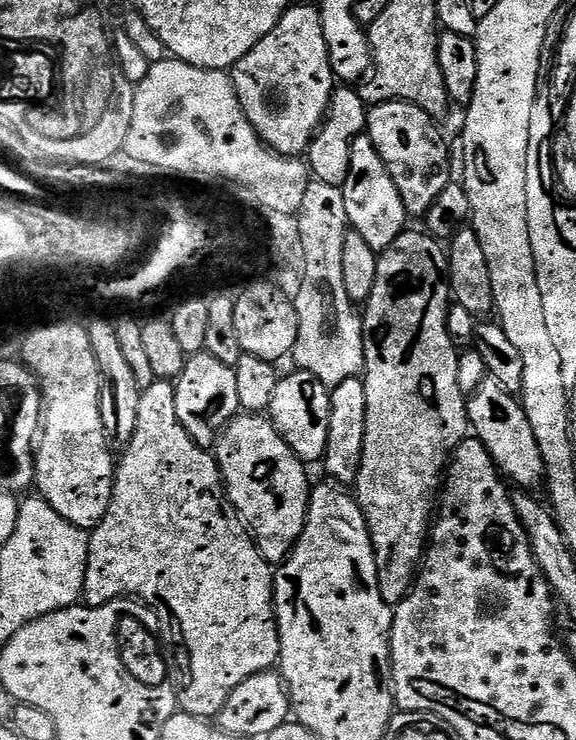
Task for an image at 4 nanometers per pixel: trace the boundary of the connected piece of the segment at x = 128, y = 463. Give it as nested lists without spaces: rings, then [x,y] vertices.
[[[156,380],[149,388],[143,389],[140,393],[140,401],[138,402],[138,422],[134,426],[134,438],[130,438],[128,447],[123,453],[124,456],[119,457],[118,467],[114,472],[114,479],[112,481],[112,501],[106,510],[106,514],[102,518],[102,522],[97,524],[95,528],[91,529],[88,538],[88,565],[86,566],[86,578],[84,579],[84,594],[83,599],[86,601],[89,608],[101,608],[103,604],[111,604],[119,601],[119,596],[141,596],[158,615],[164,619],[164,624],[168,627],[168,648],[166,644],[166,659],[170,669],[170,684],[171,687],[176,689],[176,699],[178,701],[178,708],[181,712],[189,712],[191,716],[199,716],[201,718],[214,718],[224,709],[224,704],[230,698],[232,691],[238,686],[242,686],[242,682],[246,682],[246,678],[250,678],[259,672],[269,671],[279,661],[280,658],[280,632],[276,629],[276,609],[274,607],[274,568],[264,559],[264,555],[256,548],[255,539],[246,527],[243,520],[240,519],[239,512],[232,507],[231,503],[226,502],[226,489],[224,481],[220,475],[220,466],[216,462],[215,455],[207,448],[199,448],[194,442],[194,438],[190,438],[190,434],[186,434],[186,429],[182,427],[182,422],[178,422],[178,409],[174,406],[174,394],[176,393],[176,386],[170,380]]]

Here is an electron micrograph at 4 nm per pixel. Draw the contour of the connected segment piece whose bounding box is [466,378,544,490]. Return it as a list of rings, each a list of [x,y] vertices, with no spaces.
[[[485,378],[478,390],[467,397],[466,403],[471,431],[475,439],[486,446],[501,473],[513,485],[516,483],[515,487],[520,490],[532,490],[536,483],[541,483],[544,480],[542,450],[538,450],[538,438],[534,438],[534,430],[530,426],[530,418],[526,418],[523,403],[502,390],[502,386],[491,378]]]

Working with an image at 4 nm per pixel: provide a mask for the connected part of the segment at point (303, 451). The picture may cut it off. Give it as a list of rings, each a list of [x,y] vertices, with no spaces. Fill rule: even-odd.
[[[292,370],[292,373],[281,375],[278,390],[274,390],[274,402],[270,402],[267,415],[278,430],[278,434],[294,450],[294,454],[305,465],[319,465],[326,454],[330,442],[330,410],[332,398],[330,389],[318,382],[314,374]]]

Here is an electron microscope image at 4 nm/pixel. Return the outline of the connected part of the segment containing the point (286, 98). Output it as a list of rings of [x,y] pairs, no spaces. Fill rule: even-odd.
[[[296,3],[289,6],[274,30],[235,64],[230,75],[244,116],[267,148],[289,158],[307,153],[313,136],[324,123],[334,91],[319,7]]]

